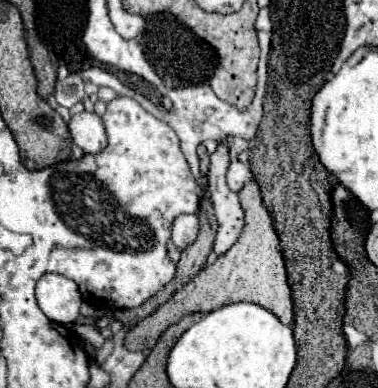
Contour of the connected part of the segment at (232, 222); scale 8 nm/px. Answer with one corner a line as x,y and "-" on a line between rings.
221,142
217,152
211,154
211,166
209,166
209,194
215,208
217,218
217,238
213,252
225,254
241,236
241,230
245,226
245,214
239,202
239,196
229,190
225,184
225,172
229,166
229,150

